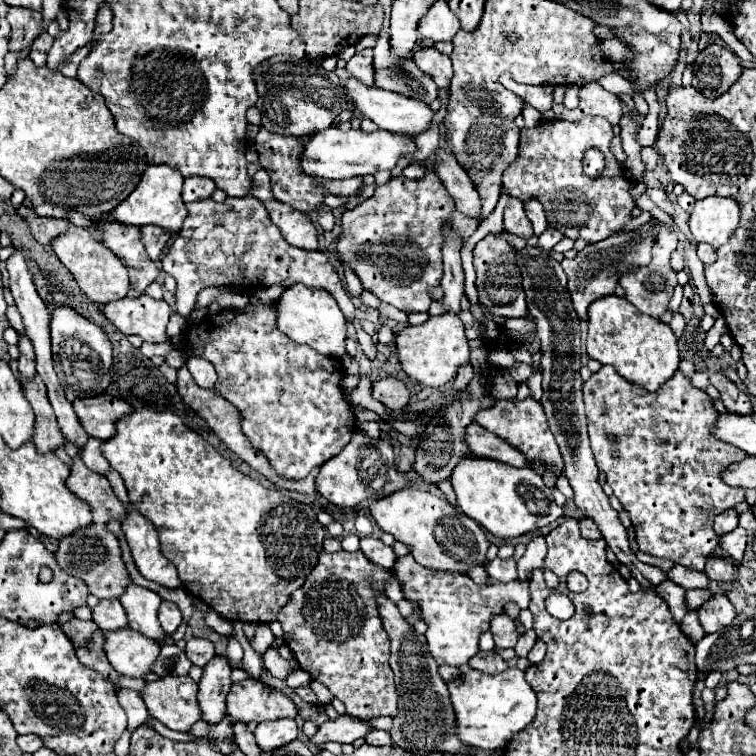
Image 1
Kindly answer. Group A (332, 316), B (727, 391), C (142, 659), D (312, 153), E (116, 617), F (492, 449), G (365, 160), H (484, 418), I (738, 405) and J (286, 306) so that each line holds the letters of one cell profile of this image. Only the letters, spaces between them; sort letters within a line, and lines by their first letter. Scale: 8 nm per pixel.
A J
B I
C
D G
E
F
H

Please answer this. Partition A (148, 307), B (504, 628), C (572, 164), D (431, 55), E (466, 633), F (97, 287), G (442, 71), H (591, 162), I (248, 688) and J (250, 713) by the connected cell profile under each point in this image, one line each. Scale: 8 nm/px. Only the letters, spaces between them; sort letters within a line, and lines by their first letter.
A
B
C
D G
E
F
H
I J

